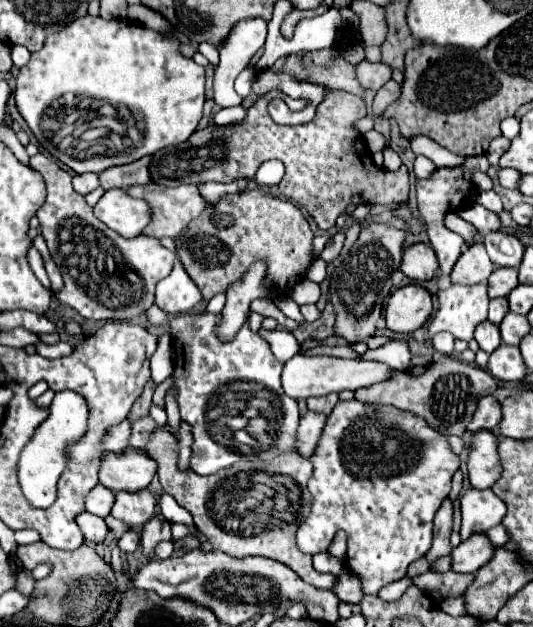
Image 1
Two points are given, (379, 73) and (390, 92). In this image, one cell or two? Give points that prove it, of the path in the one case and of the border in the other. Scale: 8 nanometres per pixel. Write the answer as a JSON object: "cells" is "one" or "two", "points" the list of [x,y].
{"cells":"two","points":[[376,92],[378,92],[378,89],[381,89],[392,78]]}

